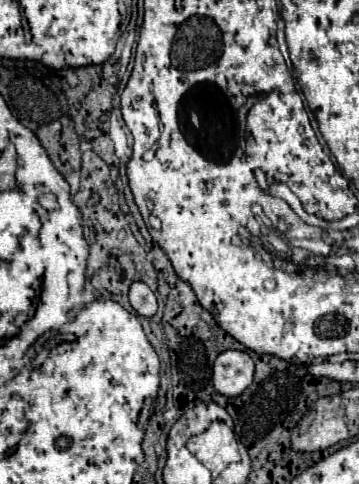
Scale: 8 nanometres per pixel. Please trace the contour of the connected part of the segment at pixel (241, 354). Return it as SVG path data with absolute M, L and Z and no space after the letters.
M226 350L218 354L212 366L214 390L222 396L240 396L254 380L254 360L244 350Z

